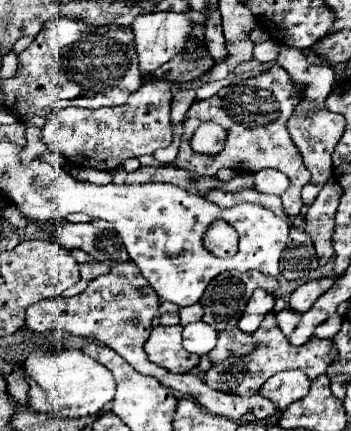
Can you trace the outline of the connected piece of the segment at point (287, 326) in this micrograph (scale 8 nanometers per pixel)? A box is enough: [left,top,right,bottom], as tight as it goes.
[277,306,301,336]

